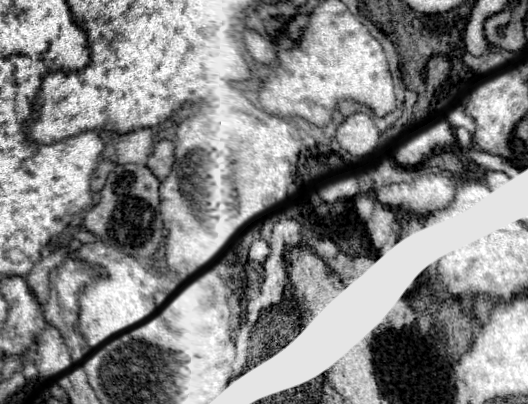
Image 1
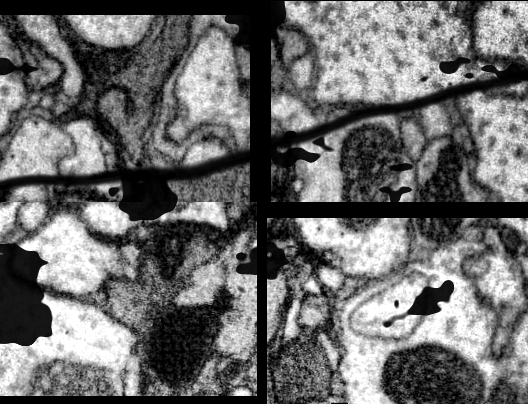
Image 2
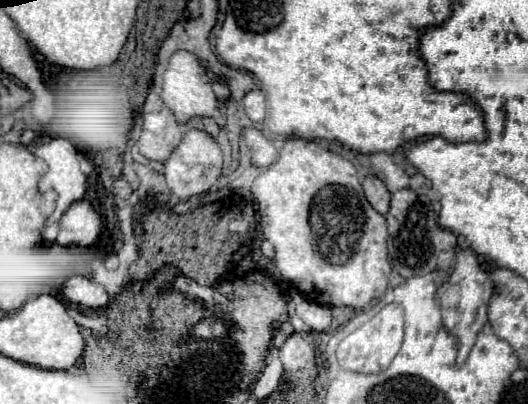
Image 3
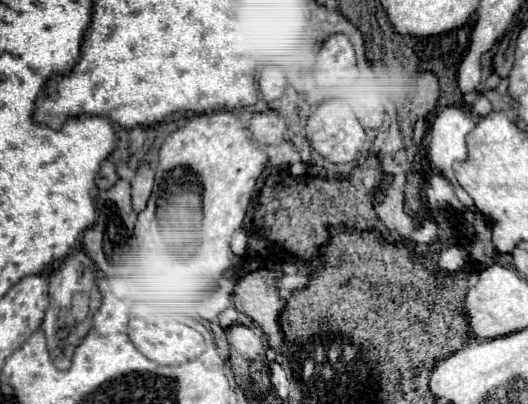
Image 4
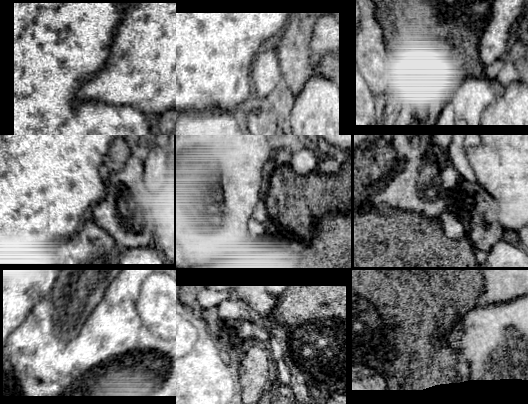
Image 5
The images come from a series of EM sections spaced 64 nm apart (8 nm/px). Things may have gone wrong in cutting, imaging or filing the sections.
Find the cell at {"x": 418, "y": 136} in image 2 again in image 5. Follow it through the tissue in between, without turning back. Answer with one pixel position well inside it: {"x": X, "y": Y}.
{"x": 155, "y": 168}

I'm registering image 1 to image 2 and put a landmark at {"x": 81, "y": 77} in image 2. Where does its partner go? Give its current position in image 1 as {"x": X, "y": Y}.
{"x": 470, "y": 38}

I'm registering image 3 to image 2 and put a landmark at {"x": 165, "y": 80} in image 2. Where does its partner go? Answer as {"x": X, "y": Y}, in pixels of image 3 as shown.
{"x": 144, "y": 95}

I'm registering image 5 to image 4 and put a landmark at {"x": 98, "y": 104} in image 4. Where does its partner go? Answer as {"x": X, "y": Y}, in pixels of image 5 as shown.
{"x": 122, "y": 95}

